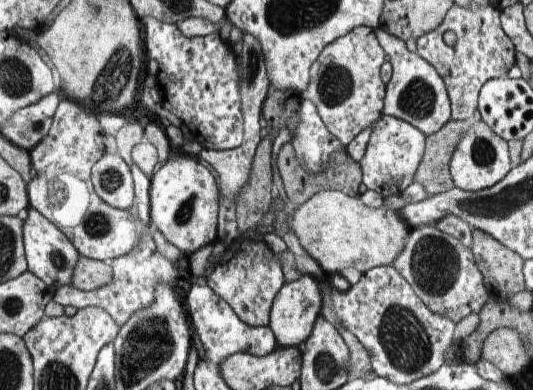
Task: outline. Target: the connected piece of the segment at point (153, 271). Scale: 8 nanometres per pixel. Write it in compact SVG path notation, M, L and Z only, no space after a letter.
M150 230L141 236L139 244L131 252L127 252L127 254L123 254L119 258L114 258L110 263L113 278L111 278L109 284L105 284L105 286L93 291L83 291L63 285L54 290L54 301L64 307L71 304L77 309L89 306L103 308L111 318L115 318L117 326L121 327L129 318L133 317L135 312L139 312L139 310L143 310L143 308L153 304L157 284L171 284L174 286L179 278L176 267L157 250Z

